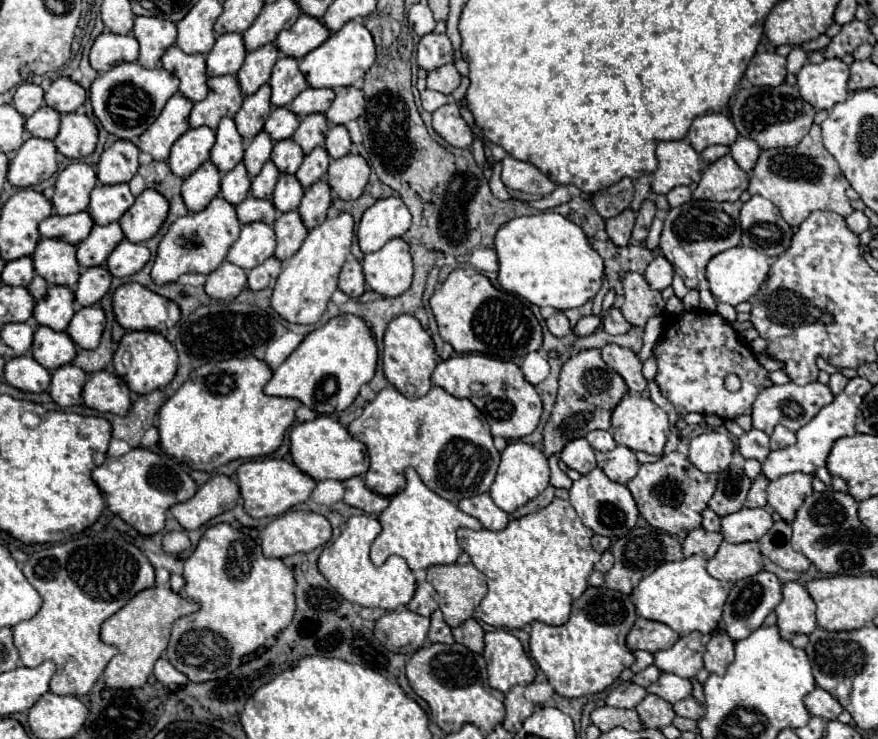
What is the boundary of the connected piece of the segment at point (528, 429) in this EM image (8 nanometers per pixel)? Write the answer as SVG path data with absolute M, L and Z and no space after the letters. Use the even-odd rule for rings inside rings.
M461 354L439 362L435 366L435 372L431 374L431 382L435 382L435 386L441 386L455 398L469 398L489 422L493 436L519 440L531 434L539 424L541 398L535 386L523 380L519 366L513 362L493 360L483 354ZM471 384L475 384L475 390L471 388Z

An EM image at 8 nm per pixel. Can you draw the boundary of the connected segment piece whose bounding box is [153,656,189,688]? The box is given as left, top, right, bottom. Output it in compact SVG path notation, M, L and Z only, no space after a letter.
M165 656L157 660L153 674L155 674L157 682L161 682L163 686L169 686L169 688L183 688L189 682L187 676L183 676L179 670L175 670Z

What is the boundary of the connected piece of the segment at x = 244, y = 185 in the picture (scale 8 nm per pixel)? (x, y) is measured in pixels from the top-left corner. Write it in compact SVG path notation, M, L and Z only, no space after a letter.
M237 164L233 170L229 170L223 180L221 180L221 194L227 202L231 204L241 204L247 194L249 194L249 186L251 186L251 180L247 176L247 170L243 168L243 164Z

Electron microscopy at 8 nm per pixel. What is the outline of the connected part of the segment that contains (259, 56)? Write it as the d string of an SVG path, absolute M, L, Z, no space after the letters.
M265 44L245 56L241 70L237 72L237 80L243 94L255 94L263 84L267 84L275 60L279 58L279 50L273 44Z

